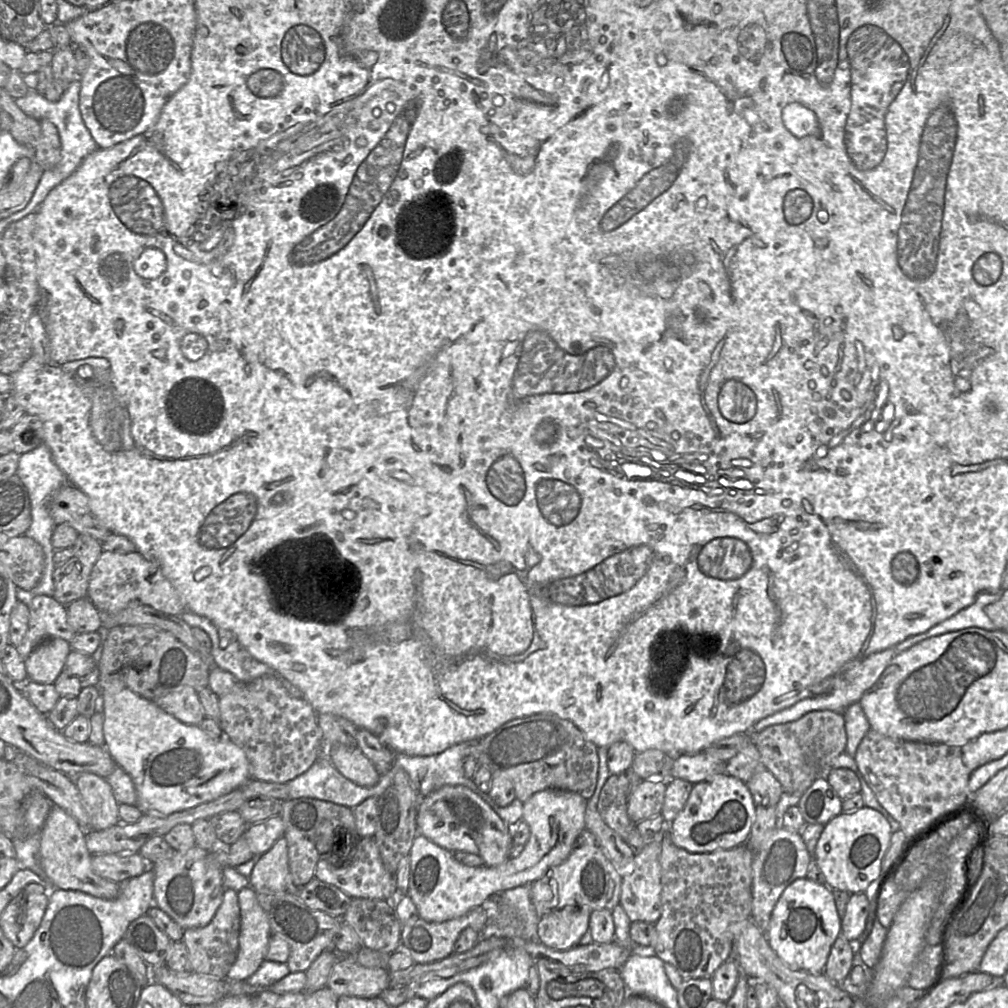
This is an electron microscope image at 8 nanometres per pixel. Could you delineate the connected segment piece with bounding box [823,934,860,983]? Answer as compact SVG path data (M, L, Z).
M842 934L834 942L823 971L833 982L842 982L850 973L855 948L858 950L859 943L859 941L851 943Z

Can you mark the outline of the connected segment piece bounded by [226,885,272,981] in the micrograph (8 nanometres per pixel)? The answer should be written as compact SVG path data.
M249 885L238 892L241 922L237 958L226 979L246 981L265 960L272 930L260 906L257 892Z

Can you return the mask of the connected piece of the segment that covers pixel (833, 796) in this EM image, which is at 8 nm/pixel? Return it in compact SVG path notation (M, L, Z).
M819 778L802 794L797 807L807 824L826 825L841 814L843 800L826 778Z

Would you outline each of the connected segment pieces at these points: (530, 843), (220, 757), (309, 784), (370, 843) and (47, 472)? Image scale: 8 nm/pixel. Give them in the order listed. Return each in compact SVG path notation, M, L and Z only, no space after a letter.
M545 789L533 794L523 805L523 817L530 827L530 838L506 862L497 866L470 867L458 862L453 852L440 847L418 833L410 858L408 896L417 907L419 917L428 922L459 918L492 896L518 886L530 885L548 869L564 862L579 834L586 829L585 811L588 800L576 792Z
M126 686L102 688L100 710L104 717L104 747L115 763L131 776L137 792L136 807L143 814L164 817L187 810L229 794L252 779L245 752L227 737L212 739L198 725L182 723Z
M318 758L306 772L287 783L288 800L296 798L315 798L349 807L354 812L355 807L367 798L375 797L378 799L378 797L393 784L393 778L396 772L397 764L395 764L395 767L390 770L389 773L380 776L380 780L376 785L363 787L340 774L328 759Z
M374 836L362 838L361 841L358 841L357 852L348 866L337 868L326 859L320 859L316 865L315 877L323 882L335 885L352 899L366 898L386 901L390 897L398 898L395 874L390 873L385 868Z
M45 443L40 444L37 448L20 455L16 475L20 478L27 489L30 509L31 509L31 525L25 535L38 542L44 552L44 569L39 583L31 590L24 590L17 587L17 599L26 605L38 595L53 596L54 581L53 581L53 552L54 548L51 544L51 537L56 527L56 523L52 519L49 510L48 502L51 496L62 486L71 485L67 476L53 462L50 449Z

